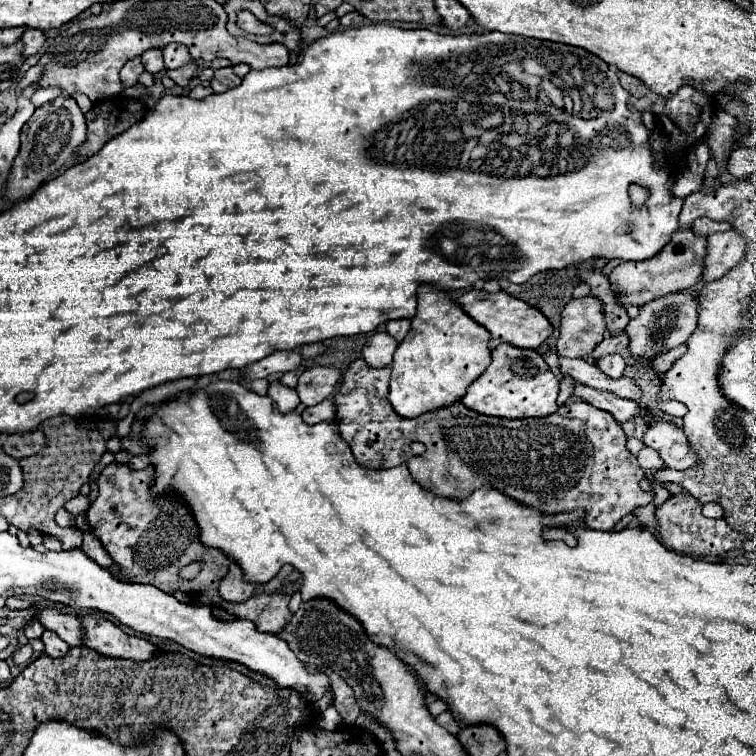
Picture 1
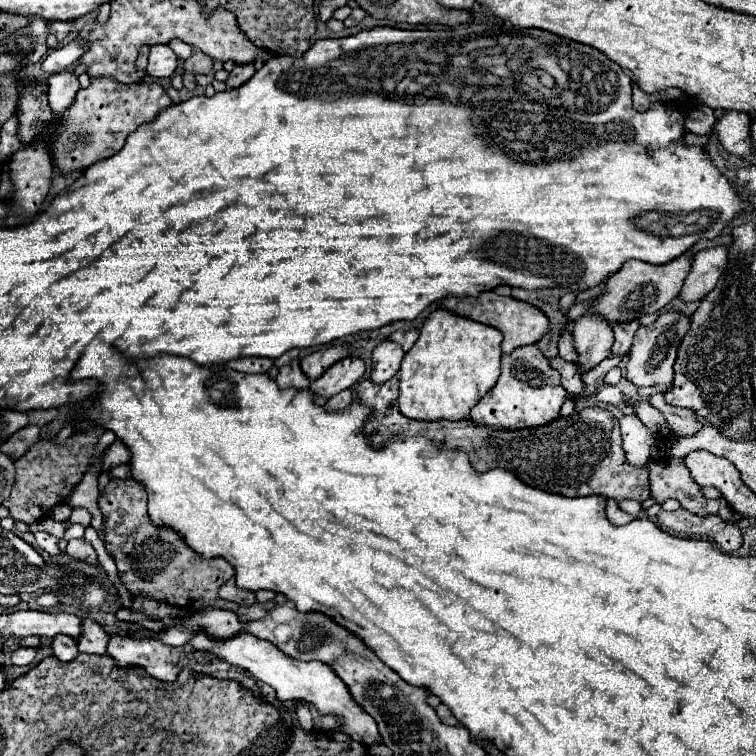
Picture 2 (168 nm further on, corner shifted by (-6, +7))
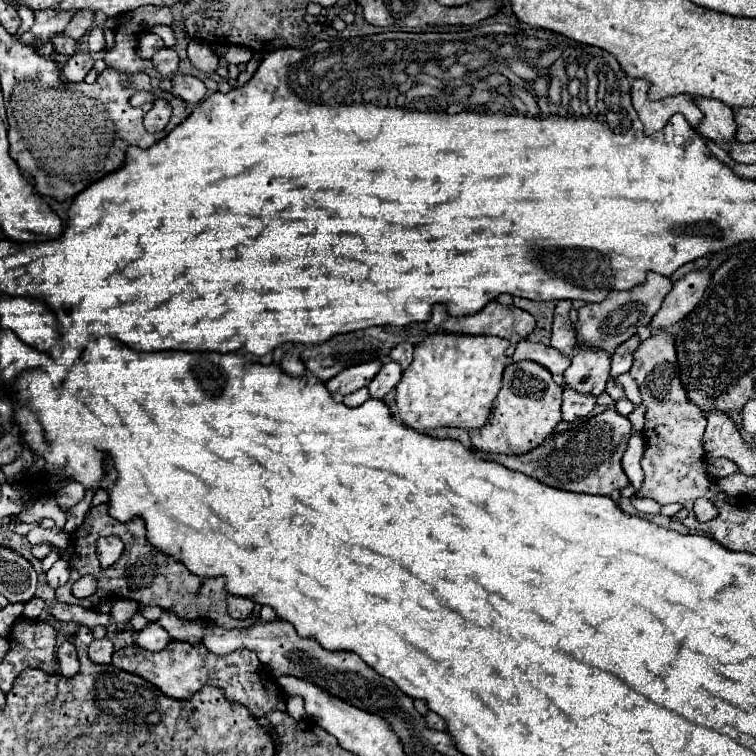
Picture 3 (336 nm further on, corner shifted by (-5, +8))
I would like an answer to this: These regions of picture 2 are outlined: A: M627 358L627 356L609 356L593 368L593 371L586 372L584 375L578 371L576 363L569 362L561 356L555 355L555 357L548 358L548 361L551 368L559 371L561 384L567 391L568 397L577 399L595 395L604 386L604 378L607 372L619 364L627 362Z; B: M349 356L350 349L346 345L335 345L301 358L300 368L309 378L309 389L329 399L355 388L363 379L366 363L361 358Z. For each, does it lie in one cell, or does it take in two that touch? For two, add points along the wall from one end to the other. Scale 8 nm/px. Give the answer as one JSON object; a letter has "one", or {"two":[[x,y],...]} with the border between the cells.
{"A":{"two":[[582,375],[584,387],[573,396]]},"B":{"two":[[348,357],[338,359],[316,379],[310,381]]}}

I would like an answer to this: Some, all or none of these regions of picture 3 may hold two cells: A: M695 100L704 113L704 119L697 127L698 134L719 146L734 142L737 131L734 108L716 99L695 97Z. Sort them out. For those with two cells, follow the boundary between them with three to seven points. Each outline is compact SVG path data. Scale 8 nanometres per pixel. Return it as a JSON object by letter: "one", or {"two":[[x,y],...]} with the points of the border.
{"A":"one"}

